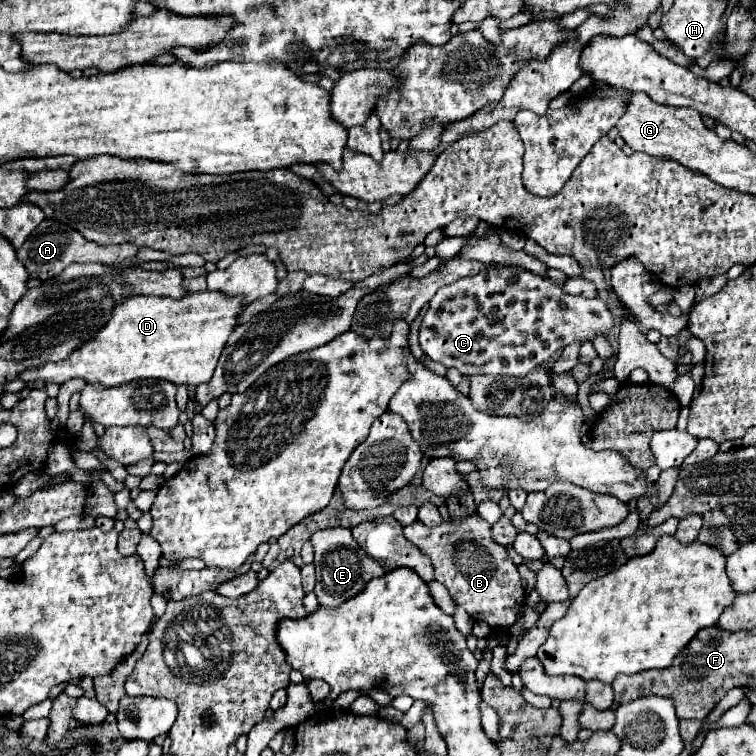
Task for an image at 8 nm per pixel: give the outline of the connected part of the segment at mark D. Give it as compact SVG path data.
M209 290L187 292L179 300L131 296L123 304L115 306L109 322L65 360L25 370L17 378L23 382L41 380L55 384L63 384L69 378L83 378L87 384L101 384L105 388L141 378L161 378L173 384L197 386L211 380L219 354L235 328L235 316L239 312L239 298L227 298Z

